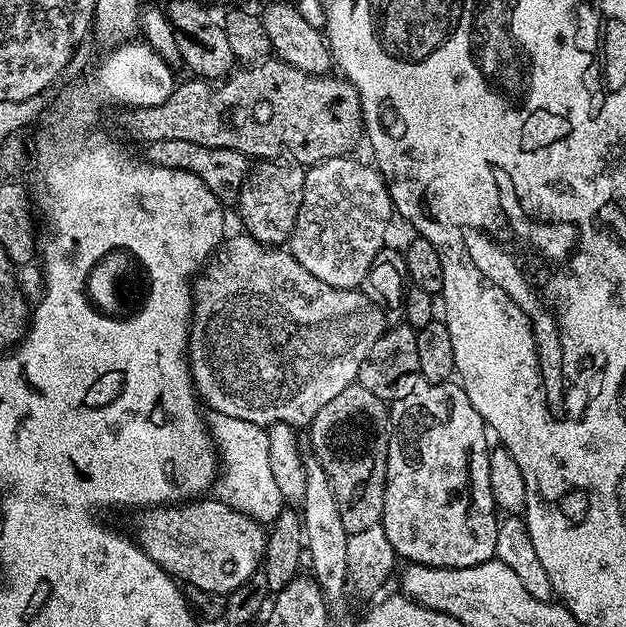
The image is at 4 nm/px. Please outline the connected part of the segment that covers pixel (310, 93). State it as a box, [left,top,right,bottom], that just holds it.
[125,56,365,168]

